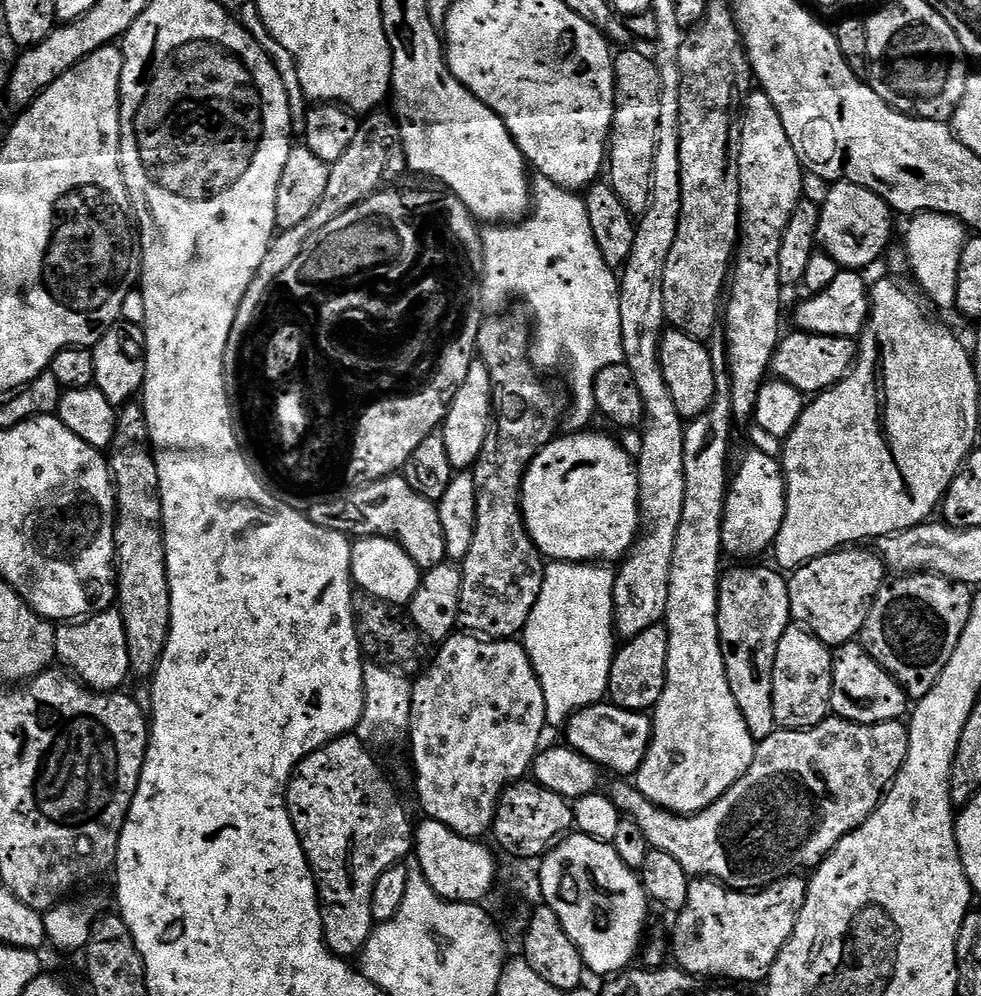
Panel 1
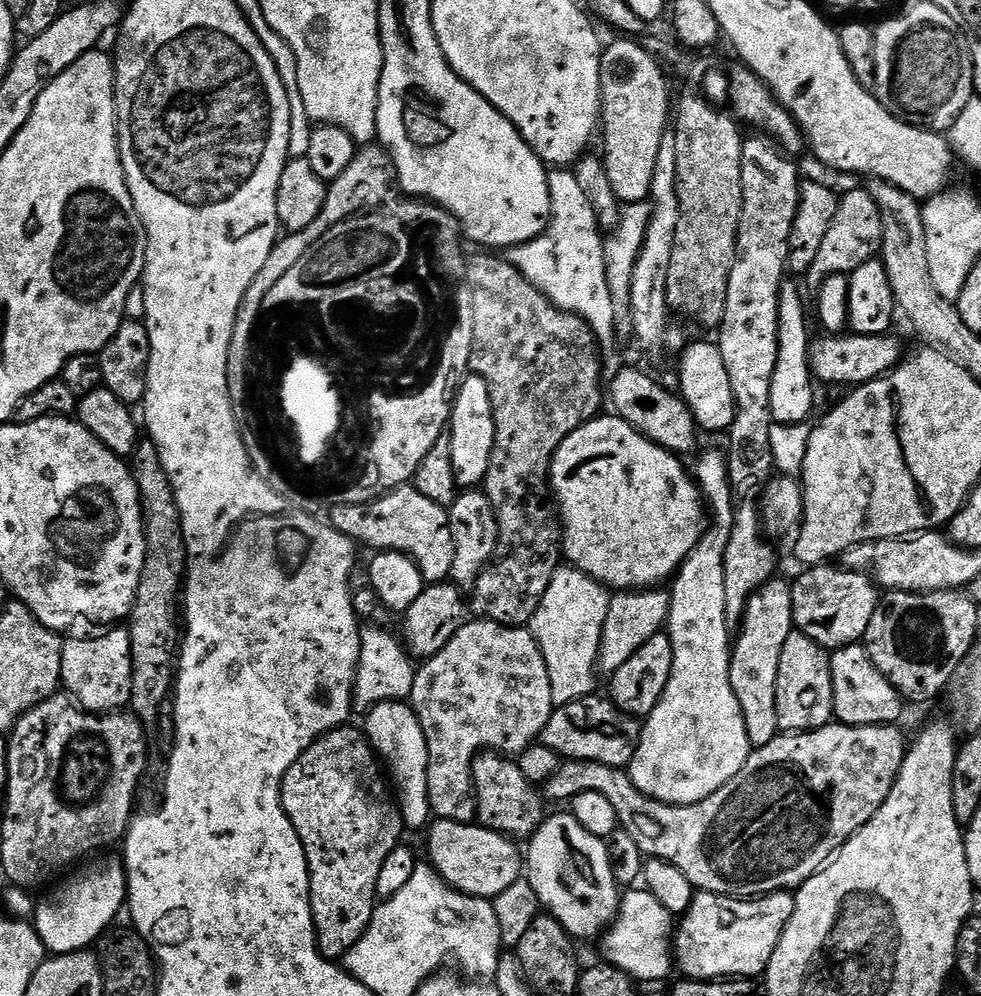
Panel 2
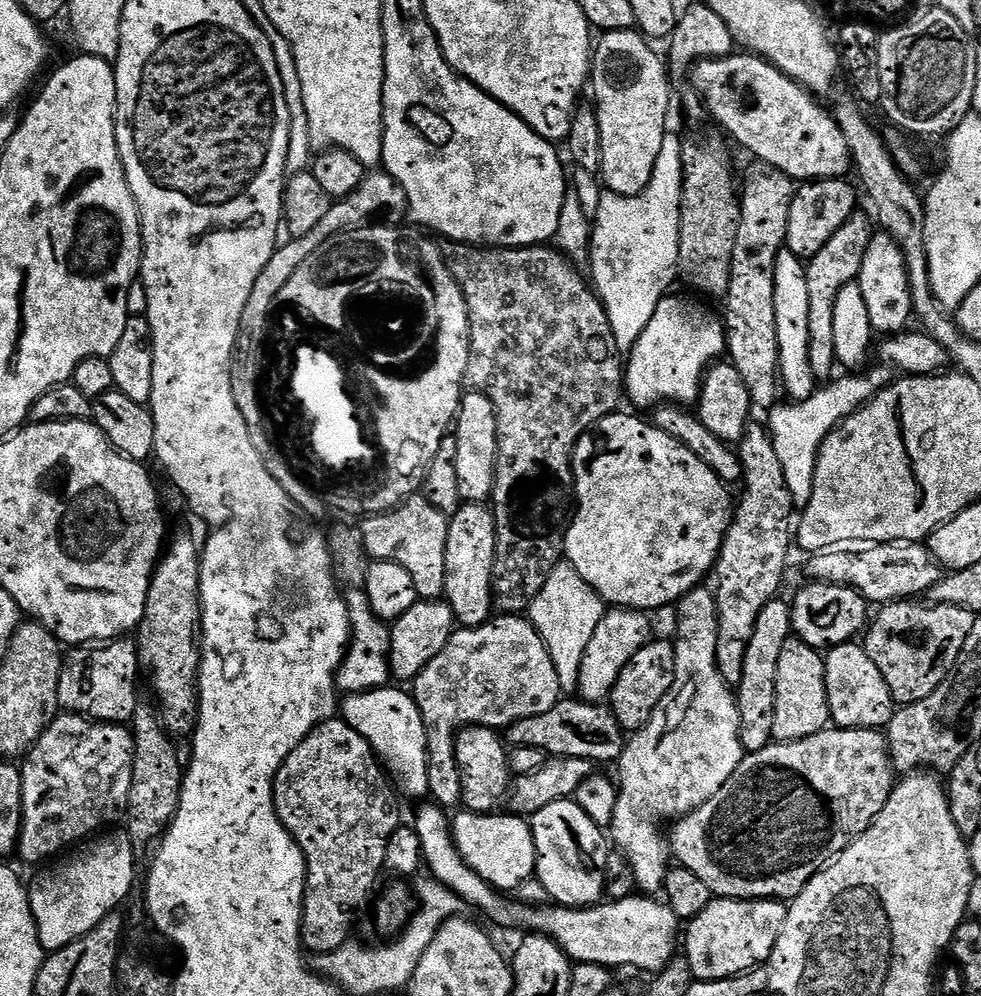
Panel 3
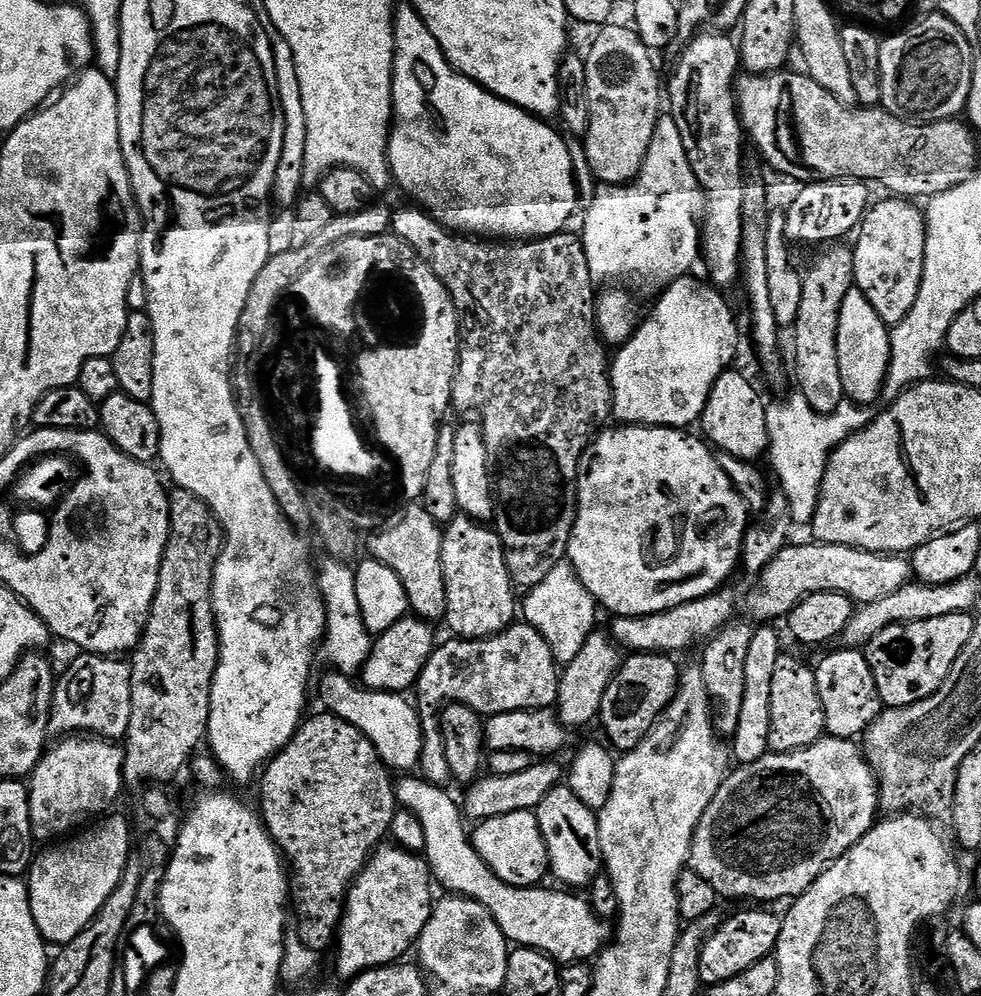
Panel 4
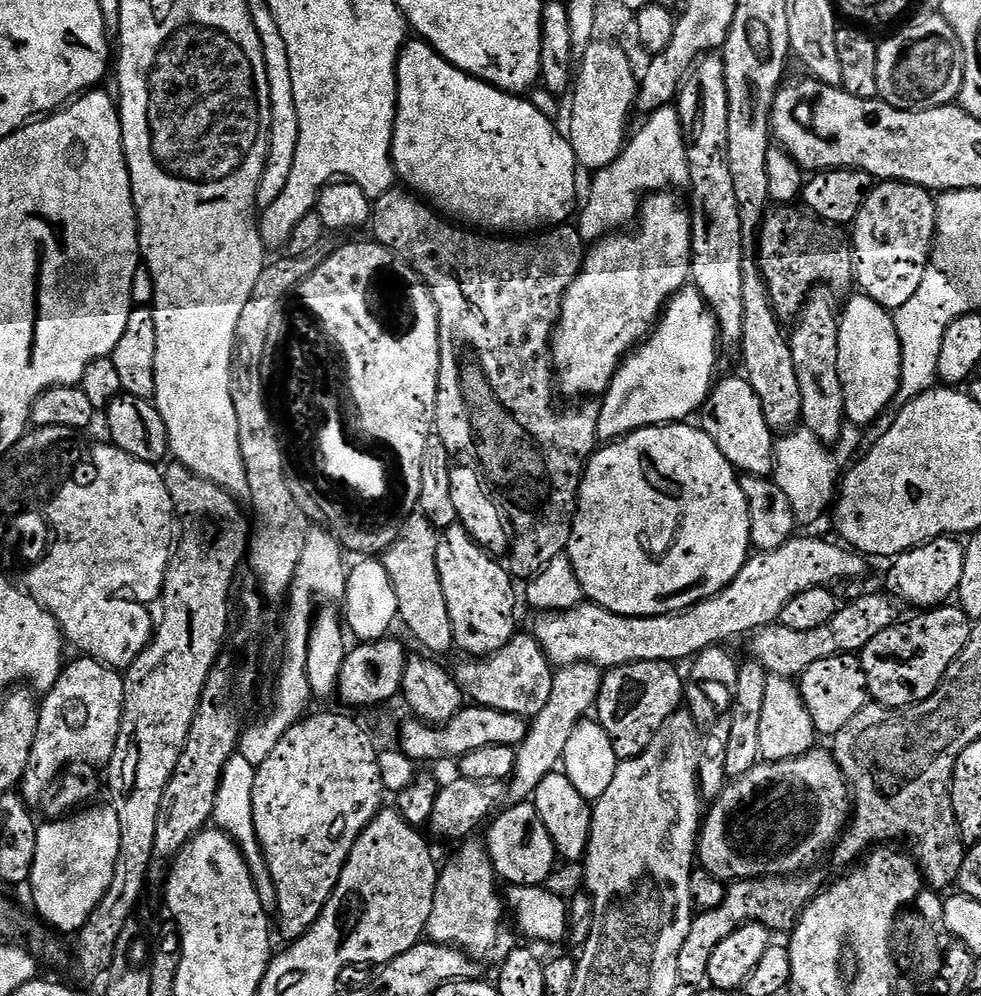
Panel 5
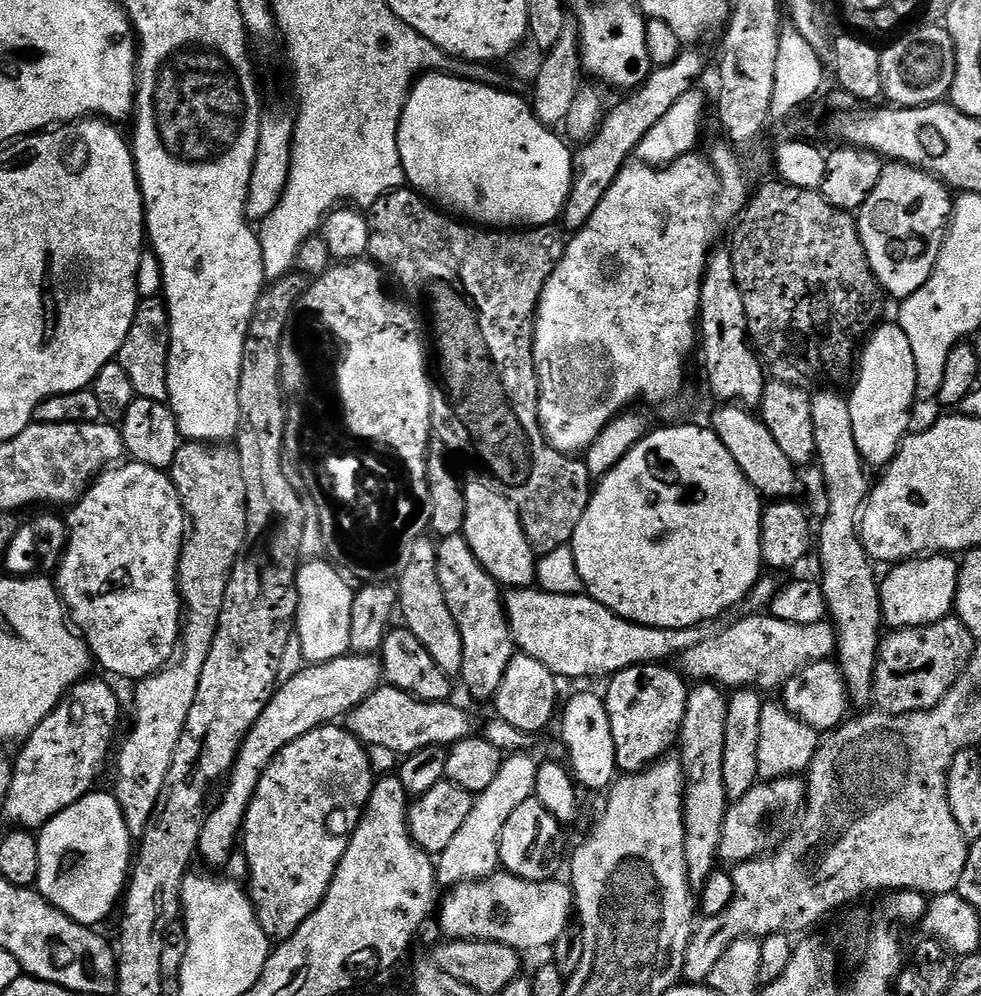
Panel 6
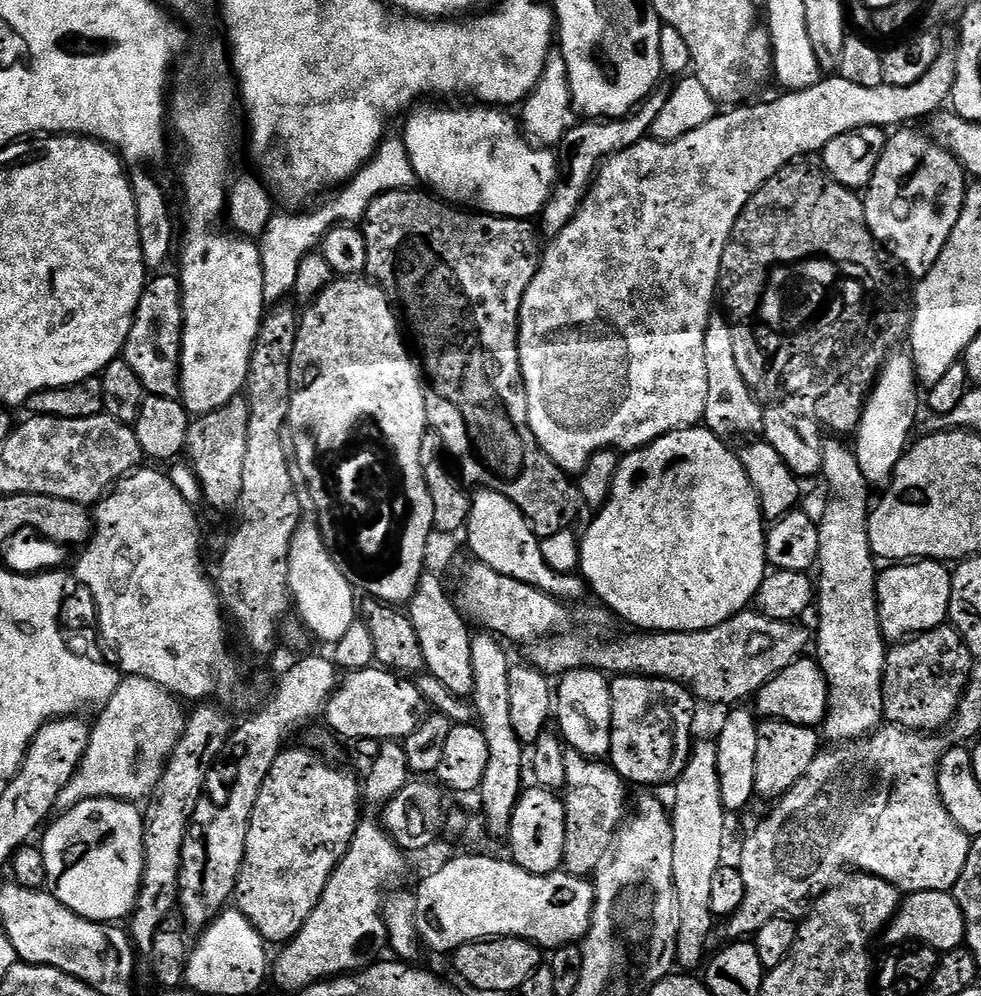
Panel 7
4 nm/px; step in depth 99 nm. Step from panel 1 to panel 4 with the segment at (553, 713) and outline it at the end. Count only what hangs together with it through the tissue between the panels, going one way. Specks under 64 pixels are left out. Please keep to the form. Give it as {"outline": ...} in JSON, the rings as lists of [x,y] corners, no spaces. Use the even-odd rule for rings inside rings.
{"outline":[[[571,563],[556,564],[554,570],[550,570],[550,574],[546,574],[546,578],[542,578],[542,582],[538,582],[538,586],[534,586],[525,596],[528,597],[522,600],[523,619],[531,628],[538,630],[542,638],[546,638],[557,665],[566,666],[578,658],[578,650],[582,650],[597,627],[598,605],[590,590],[586,590],[584,583],[576,576]]]}

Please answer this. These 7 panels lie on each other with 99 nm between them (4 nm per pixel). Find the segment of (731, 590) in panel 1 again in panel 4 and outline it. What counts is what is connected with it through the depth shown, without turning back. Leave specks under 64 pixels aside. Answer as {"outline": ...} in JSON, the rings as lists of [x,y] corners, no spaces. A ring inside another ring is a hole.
{"outline":[[[757,627],[752,634],[750,651],[746,653],[746,694],[742,698],[740,716],[734,721],[736,737],[730,743],[731,755],[740,766],[758,762],[770,752],[770,678],[774,678],[774,662],[778,662],[782,654],[780,636],[772,628],[775,627]]]}

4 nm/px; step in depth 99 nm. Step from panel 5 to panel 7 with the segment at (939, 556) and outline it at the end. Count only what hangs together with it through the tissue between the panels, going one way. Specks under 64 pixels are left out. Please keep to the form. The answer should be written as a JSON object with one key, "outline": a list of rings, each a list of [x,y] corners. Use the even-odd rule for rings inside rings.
{"outline":[[[922,560],[919,562],[896,562],[879,573],[876,577],[876,597],[880,603],[880,629],[885,641],[903,642],[922,632],[929,632],[941,627],[948,620],[950,606],[950,586],[952,573],[947,563],[939,560]]]}

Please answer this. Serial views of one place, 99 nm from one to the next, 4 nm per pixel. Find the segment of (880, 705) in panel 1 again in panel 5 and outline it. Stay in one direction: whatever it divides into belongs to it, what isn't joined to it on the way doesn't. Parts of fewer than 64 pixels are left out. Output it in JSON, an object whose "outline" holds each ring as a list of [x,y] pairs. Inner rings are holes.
{"outline":[[[856,654],[822,658],[822,662],[814,662],[810,670],[801,674],[798,683],[802,702],[806,710],[810,710],[810,718],[814,718],[814,726],[821,737],[835,738],[870,702],[866,674],[860,665],[860,657]]]}

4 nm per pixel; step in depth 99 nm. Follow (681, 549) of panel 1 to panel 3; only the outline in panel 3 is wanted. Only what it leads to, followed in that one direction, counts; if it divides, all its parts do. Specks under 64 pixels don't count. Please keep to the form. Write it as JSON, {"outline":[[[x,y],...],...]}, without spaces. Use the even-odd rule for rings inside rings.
{"outline":[[[697,586],[687,593],[679,601],[678,607],[680,607],[680,621],[676,624],[676,636],[677,640],[674,640],[674,647],[676,649],[676,670],[674,673],[674,679],[672,682],[672,689],[660,699],[660,704],[652,711],[652,718],[647,724],[643,725],[635,733],[636,736],[627,741],[624,746],[623,752],[620,753],[620,759],[618,761],[618,767],[620,767],[620,780],[618,779],[618,795],[616,798],[616,809],[612,815],[612,823],[610,825],[610,831],[612,836],[616,839],[615,846],[621,853],[625,860],[628,862],[629,868],[631,868],[631,879],[636,879],[636,884],[641,893],[644,894],[656,894],[664,887],[664,879],[668,873],[670,867],[670,848],[666,843],[666,836],[660,833],[660,828],[656,823],[659,822],[663,816],[672,816],[671,818],[683,818],[688,813],[693,812],[696,808],[700,808],[711,798],[719,788],[726,783],[731,776],[736,775],[736,767],[740,765],[742,757],[745,755],[744,747],[740,745],[740,706],[737,697],[734,695],[733,689],[722,678],[722,674],[718,670],[716,665],[716,598],[711,591],[708,592],[704,589],[704,586]]]}

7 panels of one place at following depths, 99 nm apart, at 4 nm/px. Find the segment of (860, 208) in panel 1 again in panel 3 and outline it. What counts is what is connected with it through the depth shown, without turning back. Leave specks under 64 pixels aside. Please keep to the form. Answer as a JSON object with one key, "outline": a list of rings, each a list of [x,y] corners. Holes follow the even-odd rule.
{"outline":[[[853,214],[842,226],[838,226],[834,238],[818,250],[811,260],[807,261],[806,283],[810,296],[809,312],[809,366],[816,378],[831,377],[832,367],[837,367],[834,350],[834,302],[842,290],[842,286],[853,283],[862,270],[862,258],[870,246],[874,235],[874,224],[863,214]]]}

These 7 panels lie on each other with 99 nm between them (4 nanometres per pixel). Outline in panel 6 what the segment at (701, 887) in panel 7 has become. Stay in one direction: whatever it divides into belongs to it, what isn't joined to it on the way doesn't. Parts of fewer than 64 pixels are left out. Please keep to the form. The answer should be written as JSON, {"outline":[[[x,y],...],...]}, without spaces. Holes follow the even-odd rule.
{"outline":[[[700,682],[689,689],[686,714],[683,716],[683,726],[680,728],[680,761],[684,770],[686,785],[684,789],[684,849],[686,850],[686,866],[688,883],[693,889],[699,890],[706,882],[710,873],[716,870],[722,840],[722,826],[725,824],[725,814],[728,813],[729,799],[726,794],[722,777],[723,751],[725,749],[726,719],[729,713],[729,697],[727,693],[711,682]]]}

